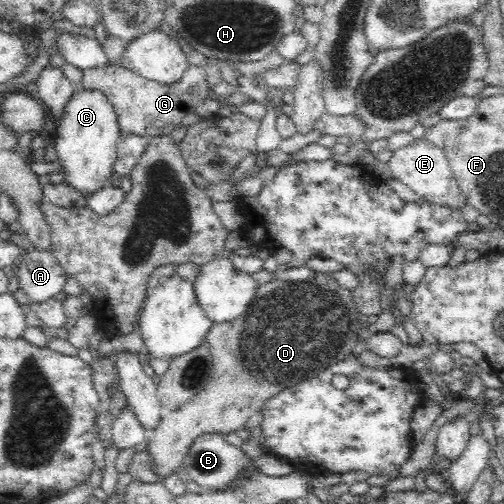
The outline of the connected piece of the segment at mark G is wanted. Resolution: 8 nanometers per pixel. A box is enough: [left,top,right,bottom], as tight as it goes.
[83,64,212,136]

